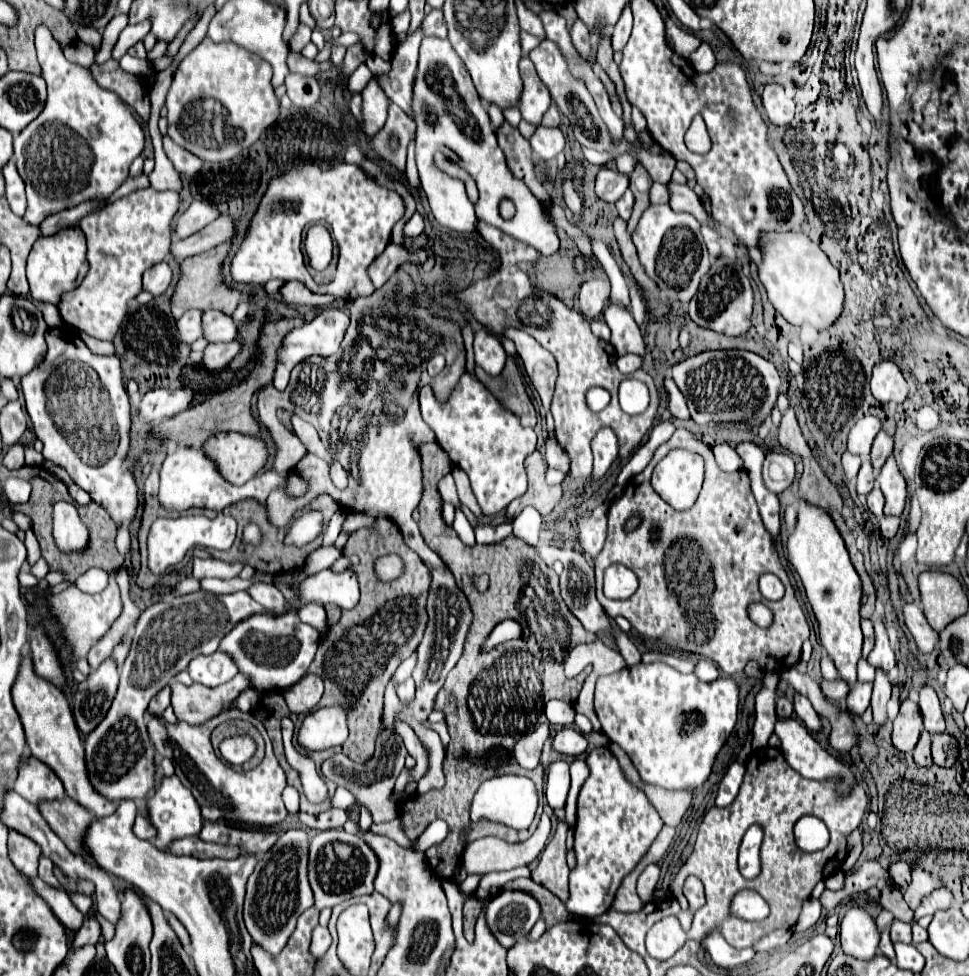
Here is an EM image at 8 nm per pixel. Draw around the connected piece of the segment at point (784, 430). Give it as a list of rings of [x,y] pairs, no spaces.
[[[789,407],[783,417],[781,417],[781,425],[779,425],[779,443],[789,449],[791,453],[797,453],[803,457],[803,453],[811,453],[811,449],[807,447],[807,441],[801,435],[801,429],[797,425],[793,407]]]

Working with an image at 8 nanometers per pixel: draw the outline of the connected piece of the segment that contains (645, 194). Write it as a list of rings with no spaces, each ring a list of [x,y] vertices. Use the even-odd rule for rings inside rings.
[[[635,167],[633,173],[631,173],[631,185],[629,189],[633,191],[635,195],[635,207],[633,207],[633,215],[629,221],[637,223],[639,217],[643,215],[643,211],[651,205],[649,203],[649,189],[651,189],[651,179],[649,179],[649,173],[643,169],[643,167]]]

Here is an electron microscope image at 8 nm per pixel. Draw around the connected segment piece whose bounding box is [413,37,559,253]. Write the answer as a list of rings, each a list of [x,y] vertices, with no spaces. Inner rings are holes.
[[[423,37],[421,41],[421,49],[419,49],[419,69],[417,69],[417,77],[415,77],[415,85],[413,85],[413,109],[417,113],[417,167],[421,167],[421,171],[425,171],[425,167],[429,167],[429,159],[439,151],[439,147],[447,147],[457,155],[457,163],[475,179],[477,189],[479,189],[479,199],[475,203],[475,211],[477,217],[483,219],[489,225],[495,225],[499,229],[503,229],[505,233],[517,237],[519,241],[525,241],[529,245],[533,245],[539,253],[555,253],[559,249],[559,237],[555,233],[555,227],[549,225],[543,219],[543,207],[541,203],[535,199],[535,195],[525,187],[525,183],[521,183],[507,167],[505,155],[497,145],[495,139],[495,131],[491,127],[489,115],[481,103],[481,97],[477,95],[473,81],[469,79],[469,73],[465,71],[465,65],[461,63],[461,59],[457,57],[457,53],[453,51],[453,47],[449,45],[447,39],[433,39],[433,37]],[[503,199],[511,199],[515,203],[515,217],[513,219],[503,219],[499,213],[499,203]]]

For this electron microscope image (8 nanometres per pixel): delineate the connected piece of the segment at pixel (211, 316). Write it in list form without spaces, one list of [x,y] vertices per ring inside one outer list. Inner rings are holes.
[[[205,311],[205,339],[209,343],[215,343],[215,341],[233,341],[237,339],[237,331],[239,331],[239,323],[229,317],[229,315],[223,315],[221,311]]]

